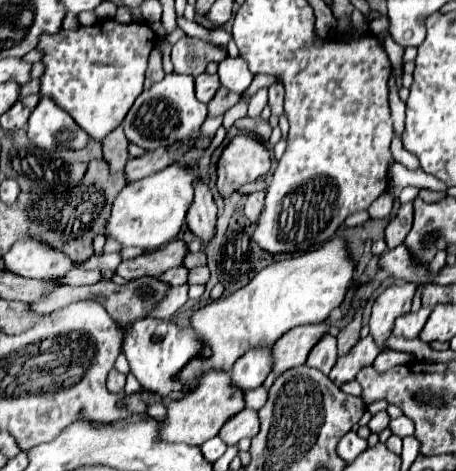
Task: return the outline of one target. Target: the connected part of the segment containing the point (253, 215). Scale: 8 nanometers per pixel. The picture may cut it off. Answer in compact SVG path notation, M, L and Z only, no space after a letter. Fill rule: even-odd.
M264 190L260 192L252 192L248 198L246 198L246 206L244 206L244 214L250 222L256 222L258 220L258 214L262 212L262 202L264 202Z

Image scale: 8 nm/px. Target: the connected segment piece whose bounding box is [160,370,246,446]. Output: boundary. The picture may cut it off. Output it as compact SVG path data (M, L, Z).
M208 370L198 382L198 390L182 398L182 402L168 402L168 420L160 424L160 438L166 442L182 442L200 446L202 442L218 436L220 428L238 412L246 408L244 392L232 384L232 378L224 370Z

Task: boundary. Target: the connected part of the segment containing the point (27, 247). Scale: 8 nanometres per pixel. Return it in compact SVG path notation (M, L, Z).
M32 238L16 242L8 254L2 256L4 268L22 278L56 278L66 274L74 264L58 254L58 250L50 250L42 246L42 242L34 242Z

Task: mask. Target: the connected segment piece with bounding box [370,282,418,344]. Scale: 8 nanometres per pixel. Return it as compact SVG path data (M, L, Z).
M408 282L400 286L392 284L376 298L370 318L370 334L376 338L378 344L382 344L388 334L392 334L394 318L410 312L416 288L418 284L408 284Z

